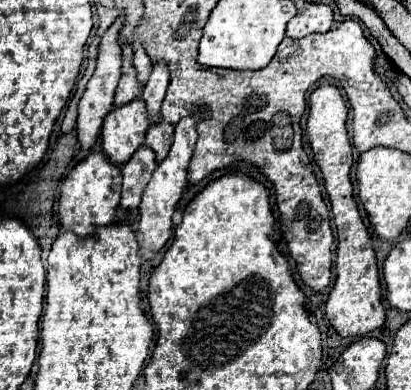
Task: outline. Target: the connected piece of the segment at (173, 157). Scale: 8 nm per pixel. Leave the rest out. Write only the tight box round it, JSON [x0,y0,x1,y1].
[139,113,201,259]

